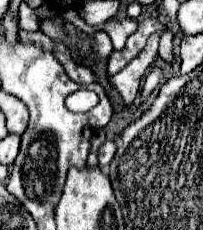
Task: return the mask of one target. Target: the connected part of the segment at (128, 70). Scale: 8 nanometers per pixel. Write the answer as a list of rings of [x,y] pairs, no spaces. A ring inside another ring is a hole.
[[[154,32],[154,34],[148,38],[146,50],[142,50],[142,54],[136,56],[136,60],[130,62],[126,68],[122,68],[118,74],[114,74],[114,76],[108,78],[110,86],[122,96],[122,100],[124,100],[124,110],[130,110],[134,98],[138,96],[140,80],[142,80],[142,76],[148,72],[148,68],[152,66],[154,58],[156,58],[156,54],[158,54],[160,36],[162,36],[162,32]]]

